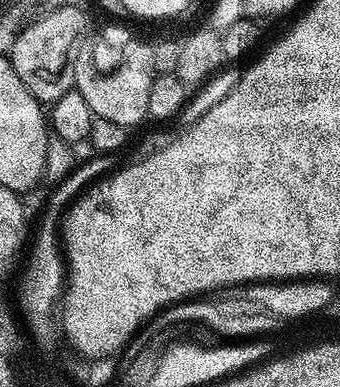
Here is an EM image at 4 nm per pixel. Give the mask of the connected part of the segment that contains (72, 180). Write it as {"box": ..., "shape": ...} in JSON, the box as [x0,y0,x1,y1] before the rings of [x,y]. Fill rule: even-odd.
{"box":[18,153,120,350],"shape":[[[105,153],[92,156],[83,165],[77,165],[65,179],[57,183],[48,198],[48,204],[40,218],[36,234],[32,236],[28,254],[28,264],[22,276],[22,286],[18,300],[21,310],[28,320],[29,337],[32,342],[40,342],[44,350],[54,350],[63,330],[63,298],[68,279],[68,268],[60,244],[61,220],[65,211],[94,181],[115,171],[120,164],[115,153]]]}

